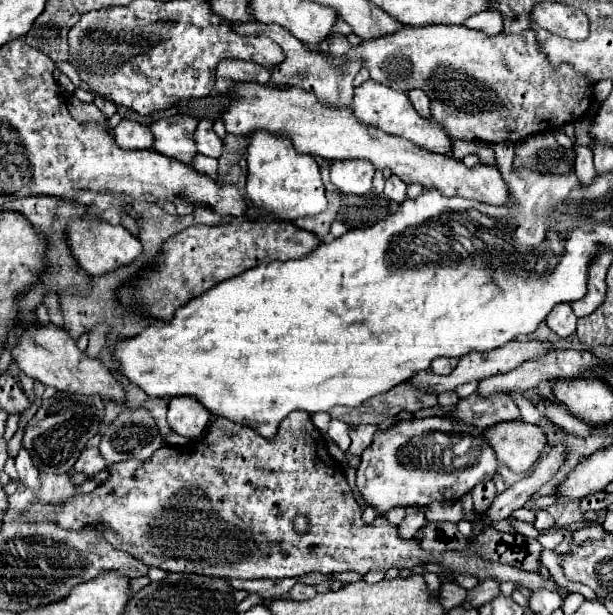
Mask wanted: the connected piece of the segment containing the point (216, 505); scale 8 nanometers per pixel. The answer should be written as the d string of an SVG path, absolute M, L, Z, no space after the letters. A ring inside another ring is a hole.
M290 413L290 417L286 417L280 425L278 431L274 435L274 439L264 439L256 429L248 427L248 425L236 425L234 421L226 421L224 417L216 417L214 423L208 427L208 431L204 433L202 439L198 439L196 443L190 443L186 447L172 447L166 445L162 449L158 449L158 453L154 453L154 457L146 459L146 461L124 461L124 463L112 463L106 467L106 471L110 473L108 481L98 485L92 493L86 495L74 495L70 499L66 499L62 505L30 505L28 509L24 509L20 513L22 521L30 521L30 523L42 523L42 521L52 521L62 525L62 529L76 529L82 531L84 527L94 527L102 533L102 537L106 537L106 541L110 545L114 545L120 551L126 551L128 555L136 557L138 561L146 563L148 567L160 567L164 571L178 571L178 573L198 573L198 575L210 575L210 577L236 577L236 579L282 579L282 577L302 577L306 573L340 573L340 571L356 571L360 575L372 571L372 569L390 569L390 567L402 567L402 569L414 569L418 565L426 565L428 553L420 547L420 543L416 539L400 539L398 537L398 529L394 525L388 523L388 519L384 517L376 517L372 523L364 523L362 521L362 509L356 503L356 499L352 497L352 491L346 483L346 477L342 473L342 467L336 459L330 457L328 449L326 449L326 441L322 439L322 435L316 431L312 417L308 413ZM296 515L306 515L310 521L310 533L296 533L294 531L294 517Z

